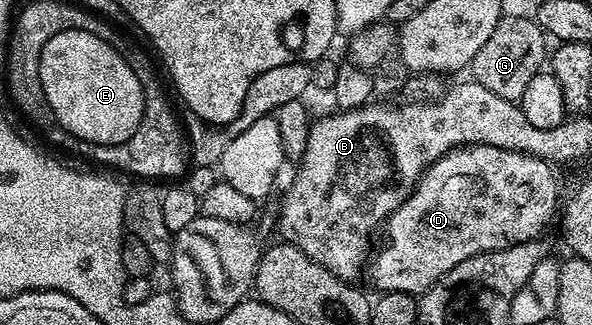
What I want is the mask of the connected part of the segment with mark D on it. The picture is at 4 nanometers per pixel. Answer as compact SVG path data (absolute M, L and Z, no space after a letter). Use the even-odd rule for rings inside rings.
M493 145L452 149L439 157L386 222L388 242L370 261L377 290L419 295L474 255L537 240L558 213L552 169L542 159Z

